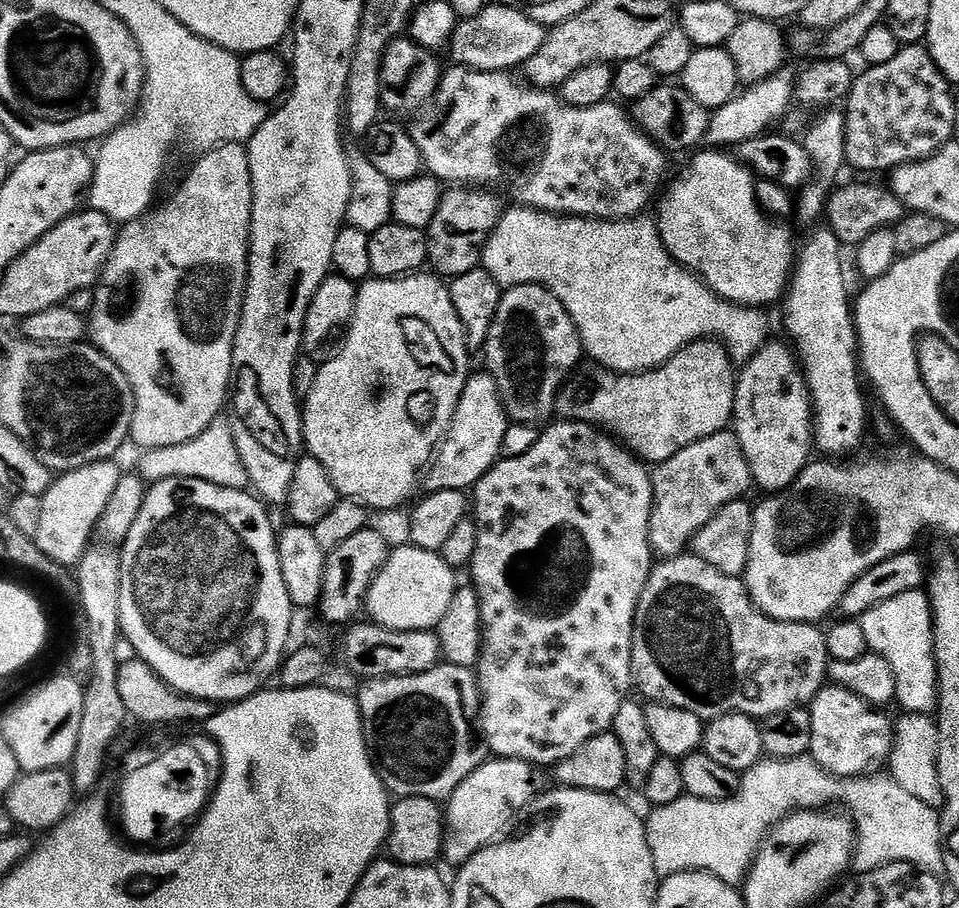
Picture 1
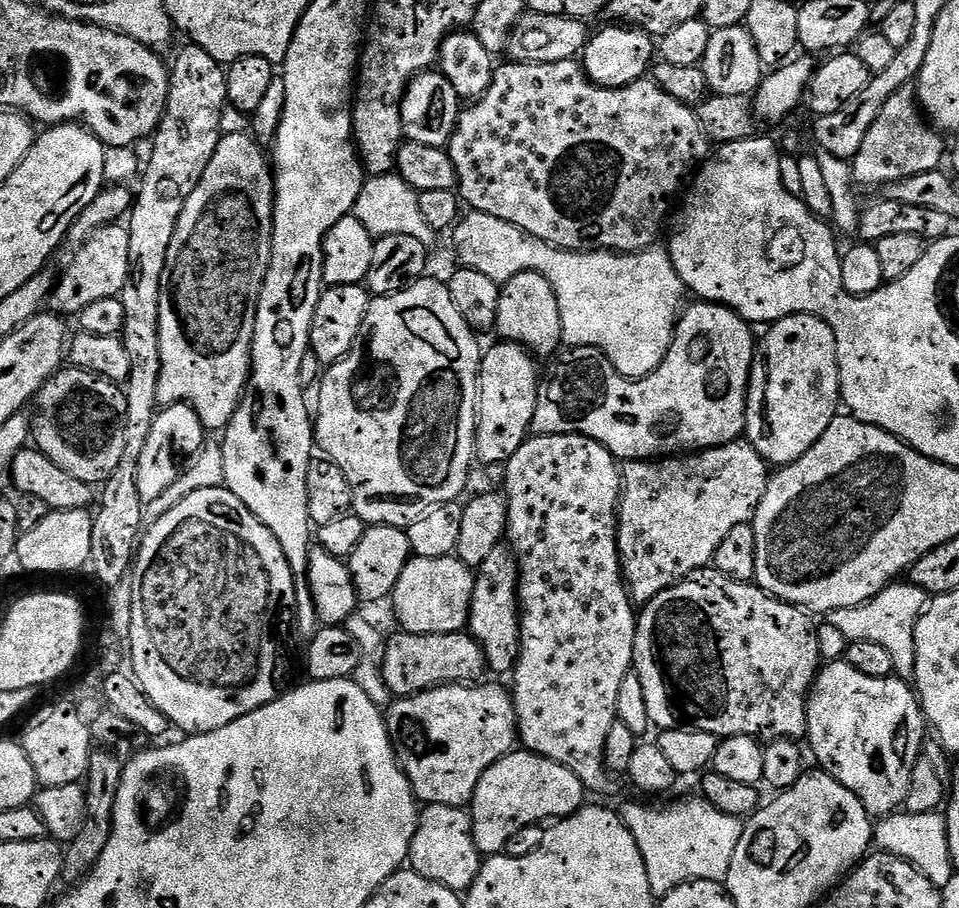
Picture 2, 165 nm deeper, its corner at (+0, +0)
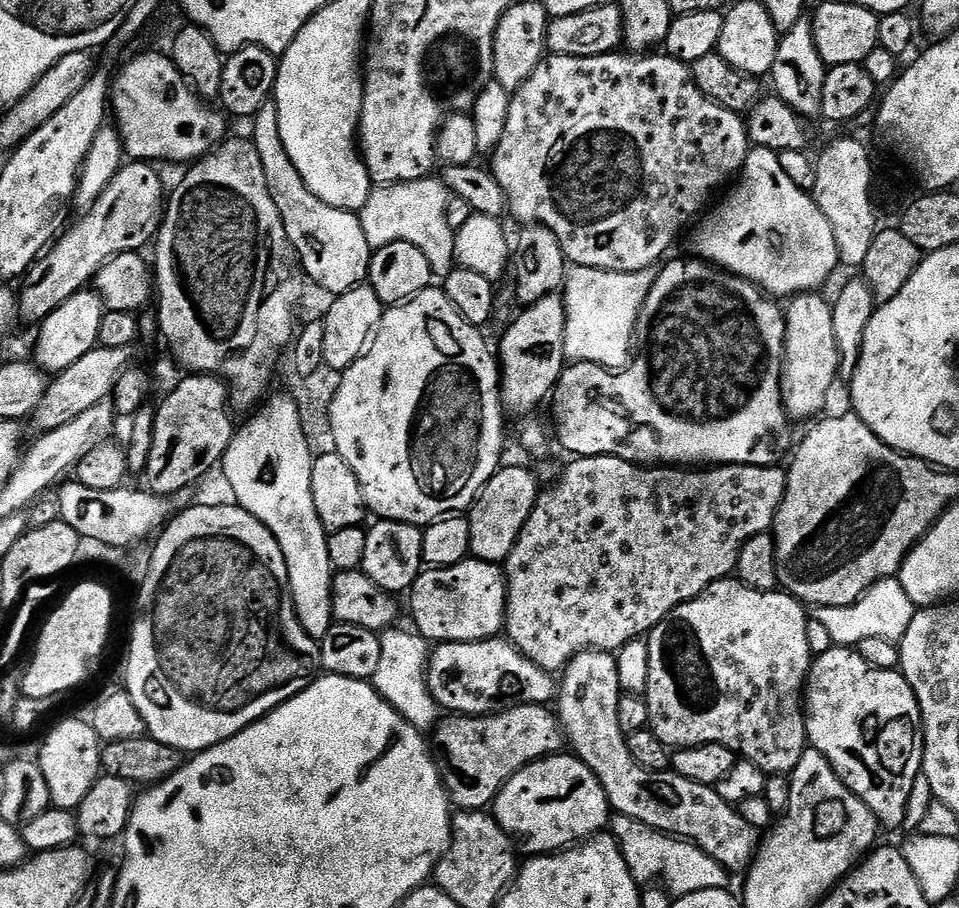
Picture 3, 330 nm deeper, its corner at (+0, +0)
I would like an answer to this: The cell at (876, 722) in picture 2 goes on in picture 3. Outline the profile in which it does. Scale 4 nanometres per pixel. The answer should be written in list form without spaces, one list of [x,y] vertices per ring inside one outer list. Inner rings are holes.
[[[834,646],[813,659],[808,672],[804,710],[809,745],[828,759],[838,778],[871,810],[883,827],[885,824],[888,828],[903,829],[906,802],[910,790],[914,790],[914,782],[922,774],[924,763],[924,719],[918,698],[914,690],[910,690],[903,672],[878,670],[870,666],[855,647]]]

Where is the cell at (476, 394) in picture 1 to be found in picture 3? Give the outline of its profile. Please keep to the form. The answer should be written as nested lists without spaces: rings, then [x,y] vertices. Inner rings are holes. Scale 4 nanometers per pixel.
[[[560,292],[550,294],[534,304],[527,305],[524,313],[509,326],[498,348],[498,363],[500,366],[500,398],[509,413],[517,412],[524,416],[532,412],[540,403],[551,397],[556,383],[560,380],[566,367],[566,306]]]

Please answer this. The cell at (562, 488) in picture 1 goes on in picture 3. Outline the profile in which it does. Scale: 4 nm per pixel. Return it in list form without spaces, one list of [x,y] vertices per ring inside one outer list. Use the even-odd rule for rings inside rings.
[[[589,650],[575,656],[562,670],[558,699],[554,704],[571,751],[594,770],[606,790],[613,813],[634,818],[665,836],[697,844],[729,874],[747,873],[756,858],[757,829],[752,828],[733,805],[727,804],[713,785],[690,782],[690,778],[678,775],[673,775],[672,780],[664,780],[668,778],[657,778],[638,766],[634,754],[630,754],[628,737],[618,724],[621,695],[615,655]]]

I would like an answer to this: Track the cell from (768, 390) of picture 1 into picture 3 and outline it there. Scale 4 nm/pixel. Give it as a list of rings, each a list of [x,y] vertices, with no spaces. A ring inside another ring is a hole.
[[[817,291],[797,293],[787,303],[785,320],[787,338],[784,374],[781,377],[784,406],[791,419],[810,418],[825,408],[839,375],[840,355],[834,338],[831,303]]]

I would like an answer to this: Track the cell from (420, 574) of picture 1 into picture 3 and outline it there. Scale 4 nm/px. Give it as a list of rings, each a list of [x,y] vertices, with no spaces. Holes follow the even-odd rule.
[[[469,558],[454,566],[421,571],[410,589],[415,631],[429,642],[491,640],[505,631],[508,578],[499,564]]]

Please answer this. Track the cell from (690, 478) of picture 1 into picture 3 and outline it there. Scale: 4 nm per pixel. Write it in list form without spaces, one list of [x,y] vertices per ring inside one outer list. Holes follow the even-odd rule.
[[[581,456],[556,480],[553,488],[545,487],[538,502],[523,527],[523,532],[514,550],[510,550],[506,561],[508,578],[508,609],[504,615],[507,639],[530,662],[556,674],[578,654],[587,652],[619,652],[631,640],[647,637],[678,606],[698,598],[714,582],[727,580],[735,573],[740,551],[750,538],[763,532],[772,532],[776,515],[784,502],[788,490],[788,474],[783,467],[763,468],[757,464],[722,464],[707,470],[685,470],[680,466],[641,466],[617,456]]]

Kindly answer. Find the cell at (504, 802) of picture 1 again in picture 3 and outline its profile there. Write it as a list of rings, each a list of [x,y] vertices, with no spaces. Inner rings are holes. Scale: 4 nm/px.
[[[557,754],[536,760],[510,777],[496,796],[494,815],[517,849],[533,857],[558,852],[601,835],[614,813],[594,770],[575,754]]]

